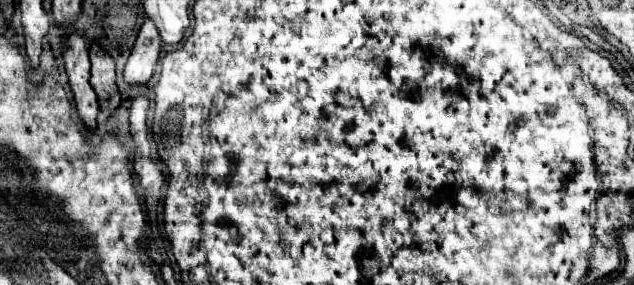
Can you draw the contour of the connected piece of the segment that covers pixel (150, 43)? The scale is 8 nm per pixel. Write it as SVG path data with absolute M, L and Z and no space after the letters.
M144 17L144 23L140 27L136 45L128 57L128 63L124 67L124 79L130 85L144 85L154 73L154 67L158 63L160 55L160 31L152 23L150 17Z

